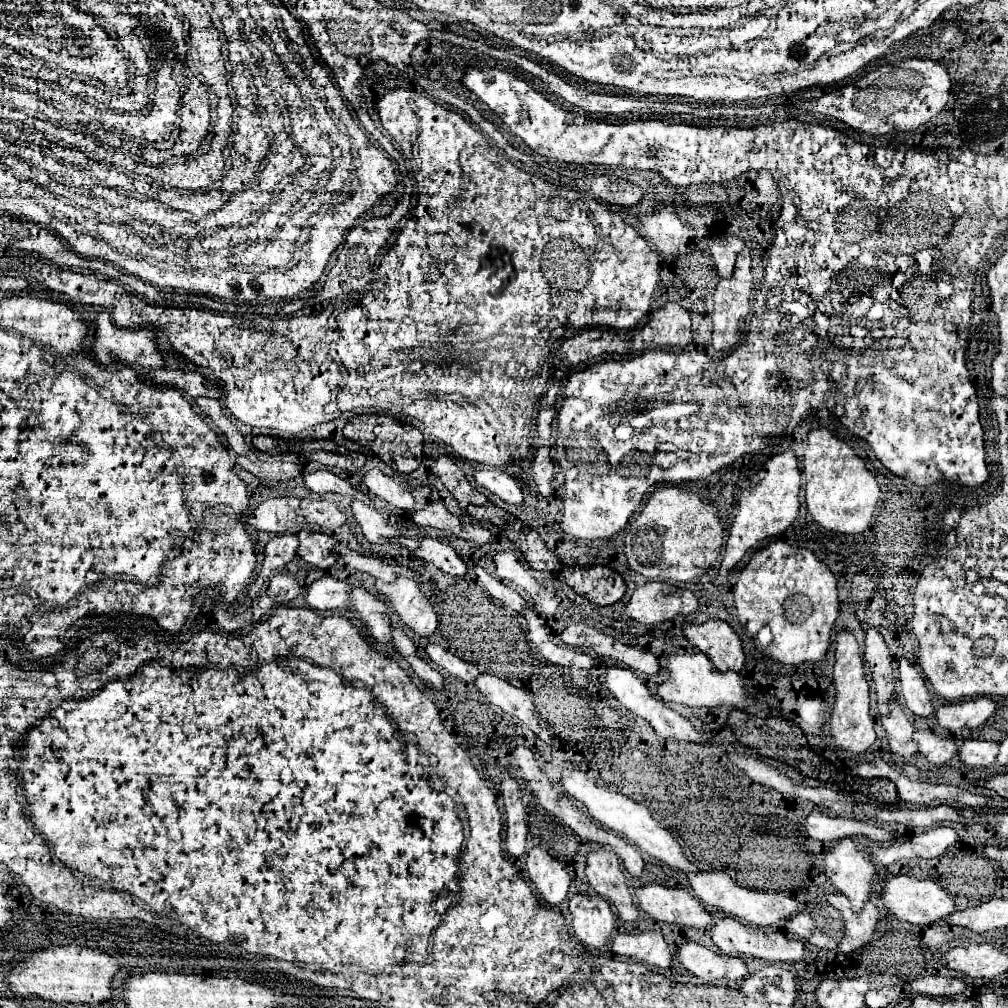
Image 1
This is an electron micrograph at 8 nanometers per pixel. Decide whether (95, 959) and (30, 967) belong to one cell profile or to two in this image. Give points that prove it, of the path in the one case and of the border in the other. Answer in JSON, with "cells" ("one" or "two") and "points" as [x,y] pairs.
{"cells":"one","points":[[63,970]]}

